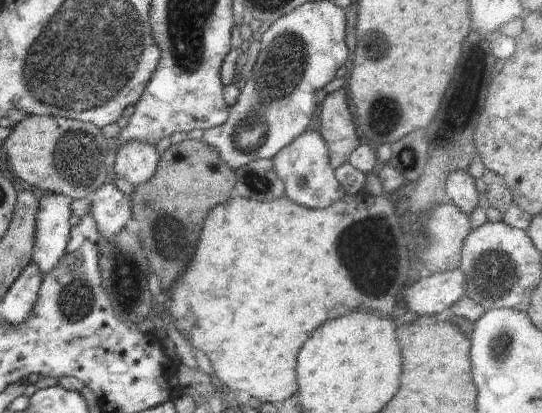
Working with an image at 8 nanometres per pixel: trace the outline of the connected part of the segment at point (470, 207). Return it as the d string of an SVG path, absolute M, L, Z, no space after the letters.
M467 170L451 172L445 182L445 193L450 202L463 213L470 215L478 204L475 178Z

